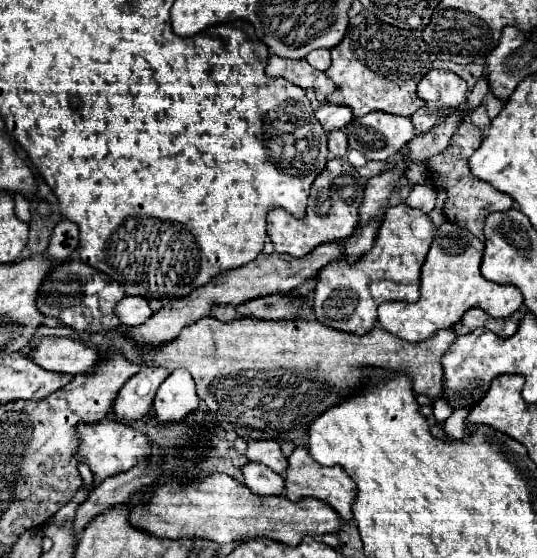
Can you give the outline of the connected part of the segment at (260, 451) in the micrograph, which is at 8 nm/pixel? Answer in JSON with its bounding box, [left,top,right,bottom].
[245,439,287,473]

